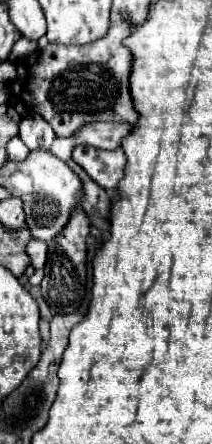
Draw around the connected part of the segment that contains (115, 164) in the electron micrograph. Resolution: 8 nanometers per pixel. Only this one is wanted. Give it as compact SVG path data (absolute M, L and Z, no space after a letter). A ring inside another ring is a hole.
M79 146L73 150L73 160L105 190L115 190L125 170L125 154L121 148L117 150L97 150Z

